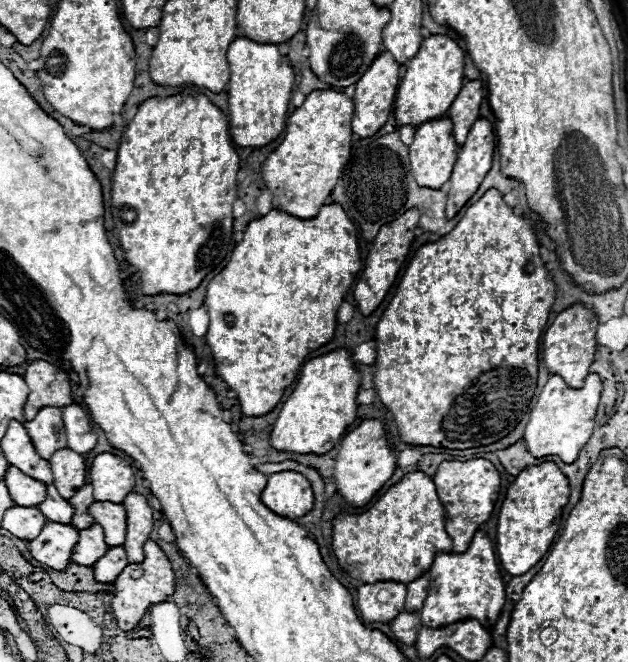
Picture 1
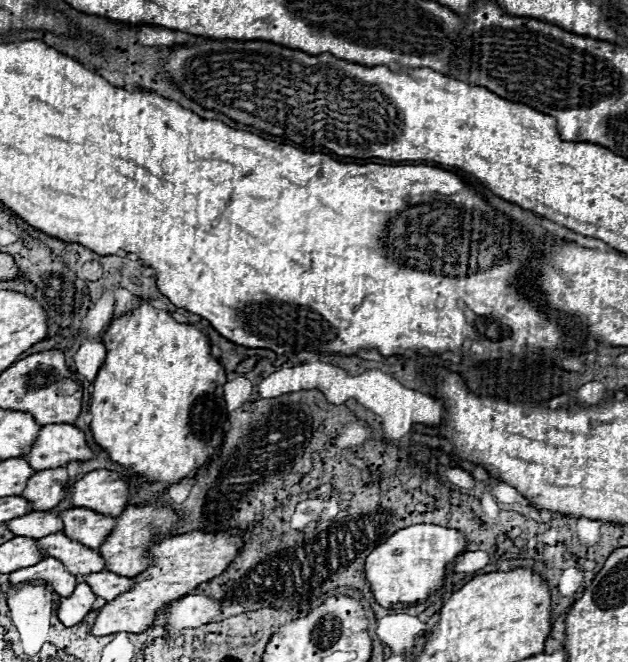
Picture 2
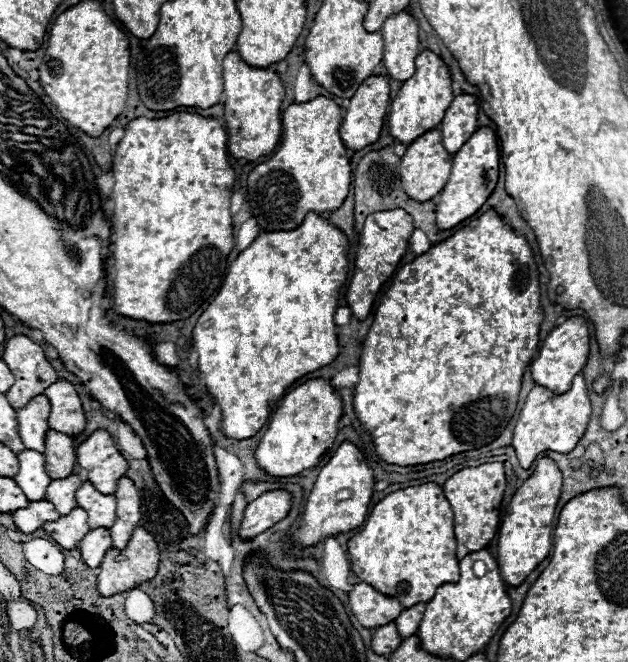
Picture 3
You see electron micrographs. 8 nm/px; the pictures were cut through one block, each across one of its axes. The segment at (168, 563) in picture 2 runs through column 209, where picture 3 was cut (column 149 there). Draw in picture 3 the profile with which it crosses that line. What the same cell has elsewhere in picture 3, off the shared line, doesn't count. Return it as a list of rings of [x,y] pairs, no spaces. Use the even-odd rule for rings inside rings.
[[[138,526],[136,532],[132,534],[132,540],[128,542],[128,548],[124,548],[124,550],[112,548],[104,556],[104,562],[98,566],[98,592],[100,592],[100,596],[108,598],[114,594],[122,594],[126,590],[138,588],[142,582],[148,582],[156,576],[158,564],[160,564],[160,548],[156,544],[154,536]]]

